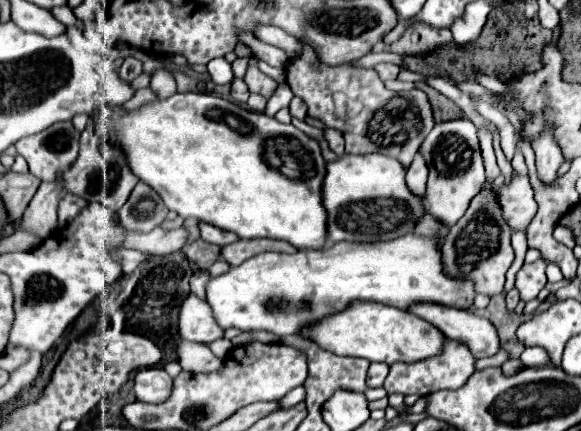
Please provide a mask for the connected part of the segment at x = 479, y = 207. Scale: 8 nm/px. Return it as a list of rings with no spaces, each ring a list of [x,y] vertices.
[[[484,190],[476,194],[470,202],[466,214],[450,228],[450,234],[442,246],[444,256],[444,272],[448,276],[462,276],[476,284],[476,294],[496,296],[504,288],[504,276],[514,262],[514,250],[510,246],[512,230],[502,220],[500,206],[496,202],[494,192]]]

